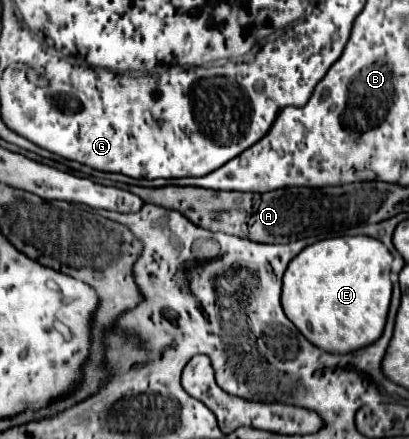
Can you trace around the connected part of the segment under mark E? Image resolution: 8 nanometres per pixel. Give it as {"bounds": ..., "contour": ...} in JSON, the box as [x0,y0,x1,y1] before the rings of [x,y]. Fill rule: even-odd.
{"bounds":[281,236,393,354],"contour":[[[339,236],[307,246],[283,276],[281,306],[297,330],[317,348],[347,354],[381,338],[391,302],[393,256],[375,238]]]}

